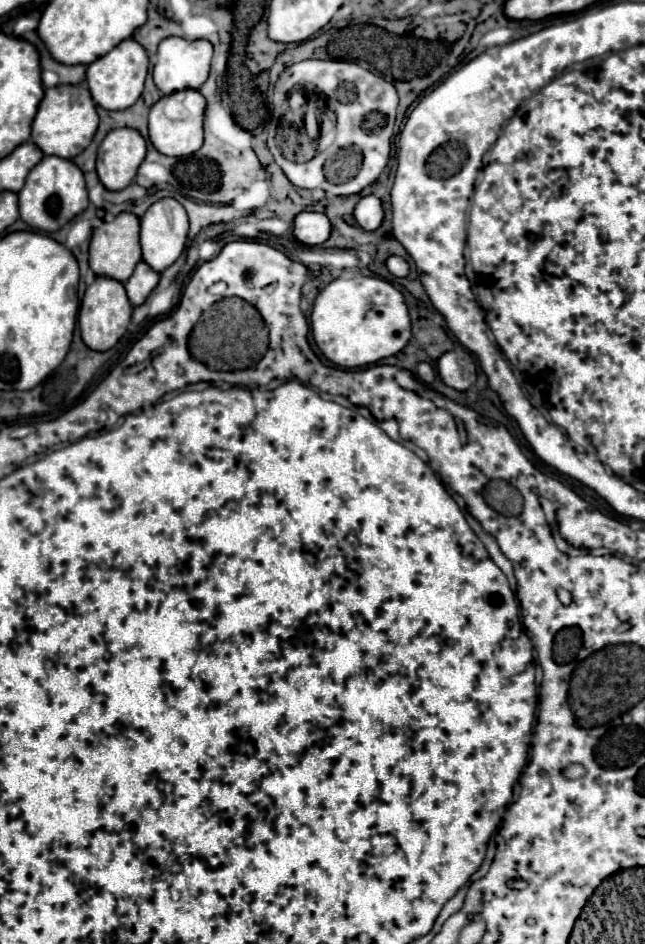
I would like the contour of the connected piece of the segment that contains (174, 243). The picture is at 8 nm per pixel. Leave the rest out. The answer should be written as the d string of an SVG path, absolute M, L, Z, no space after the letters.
M165 197L155 201L147 213L141 217L141 249L143 249L143 261L149 263L155 271L167 269L185 249L189 231L189 221L185 217L185 209L181 209L181 203L173 197Z

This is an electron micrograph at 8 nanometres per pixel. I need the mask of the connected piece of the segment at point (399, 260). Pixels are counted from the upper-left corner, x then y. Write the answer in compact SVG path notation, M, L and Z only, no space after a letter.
M389 257L387 259L387 269L395 275L395 277L407 277L409 275L409 263L403 257Z

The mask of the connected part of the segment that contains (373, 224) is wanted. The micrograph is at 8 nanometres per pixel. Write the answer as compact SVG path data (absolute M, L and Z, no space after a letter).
M367 195L363 197L357 207L355 207L355 219L357 223L367 229L367 231L373 231L381 225L383 221L383 207L381 207L381 199L375 197L375 195Z

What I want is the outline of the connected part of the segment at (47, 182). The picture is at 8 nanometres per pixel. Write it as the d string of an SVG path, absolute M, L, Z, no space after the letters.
M43 157L29 173L25 187L19 191L19 213L21 219L41 231L57 231L69 219L79 215L87 207L87 189L81 169L63 157Z

